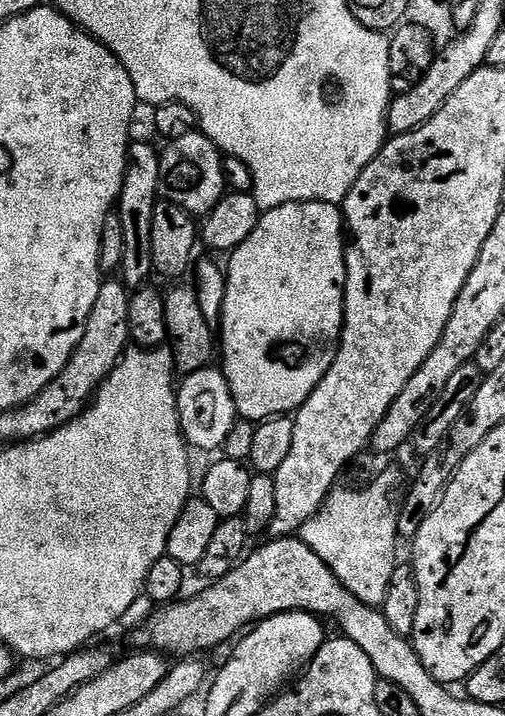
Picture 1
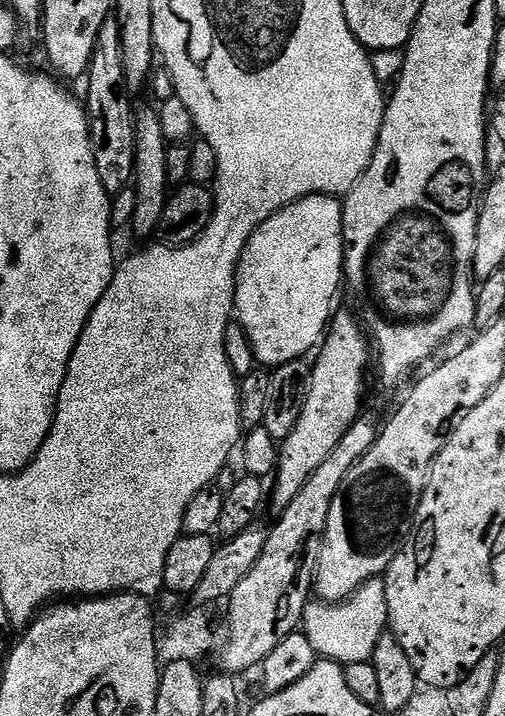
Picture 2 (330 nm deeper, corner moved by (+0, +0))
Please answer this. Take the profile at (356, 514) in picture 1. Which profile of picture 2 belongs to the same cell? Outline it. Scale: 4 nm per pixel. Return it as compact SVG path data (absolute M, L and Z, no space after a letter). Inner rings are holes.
M383 579L367 580L353 596L338 604L310 602L304 607L302 633L309 639L317 657L335 660L337 664L353 664L371 661L378 638L386 634L388 611L386 610L386 586Z

